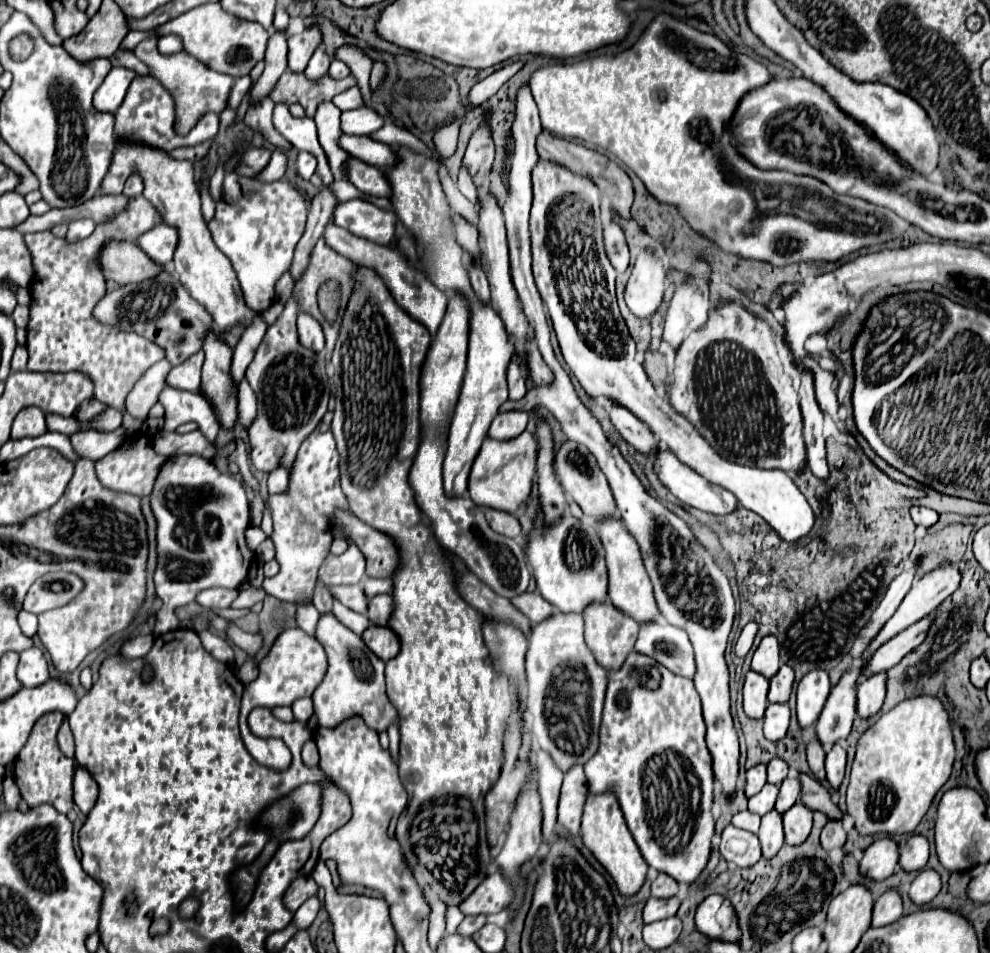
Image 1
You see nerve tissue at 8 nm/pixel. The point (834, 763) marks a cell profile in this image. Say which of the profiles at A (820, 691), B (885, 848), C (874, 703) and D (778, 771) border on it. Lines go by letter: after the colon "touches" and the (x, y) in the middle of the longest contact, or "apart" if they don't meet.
A: apart
B: apart
C: apart
D: apart

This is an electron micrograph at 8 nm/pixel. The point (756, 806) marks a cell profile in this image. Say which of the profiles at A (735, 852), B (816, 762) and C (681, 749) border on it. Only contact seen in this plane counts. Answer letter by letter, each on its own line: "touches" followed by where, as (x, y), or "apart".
A: apart
B: apart
C: apart

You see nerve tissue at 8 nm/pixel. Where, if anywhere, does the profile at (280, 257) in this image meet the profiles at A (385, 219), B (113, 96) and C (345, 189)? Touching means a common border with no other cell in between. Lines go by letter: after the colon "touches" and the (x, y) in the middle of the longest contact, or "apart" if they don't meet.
A: apart
B: apart
C: apart

